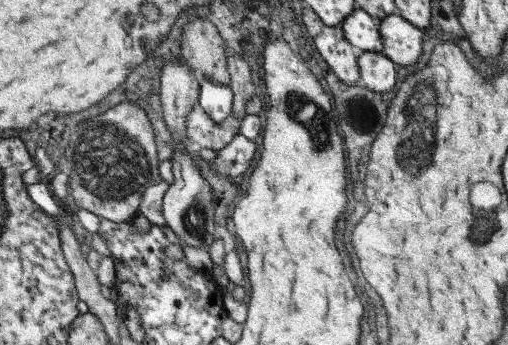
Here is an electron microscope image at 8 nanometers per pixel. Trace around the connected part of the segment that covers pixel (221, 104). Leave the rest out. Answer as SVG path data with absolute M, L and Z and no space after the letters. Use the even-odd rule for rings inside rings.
M199 78L197 104L214 122L222 122L231 112L232 91L226 84Z

